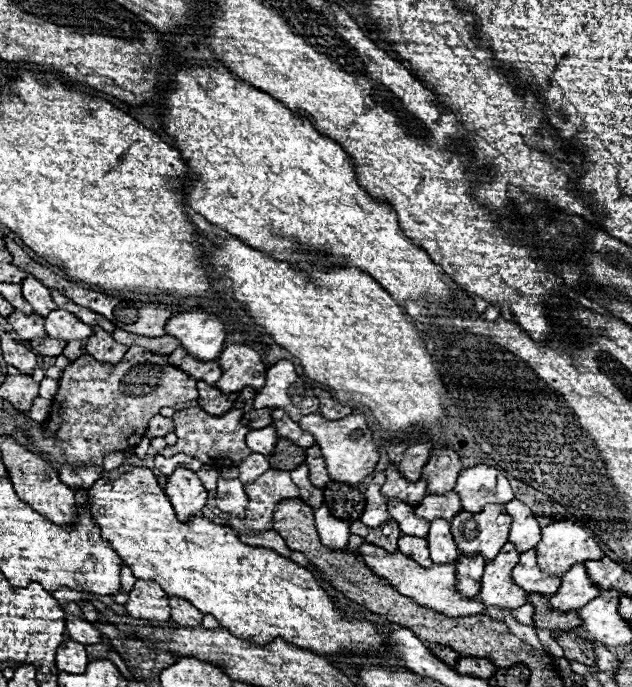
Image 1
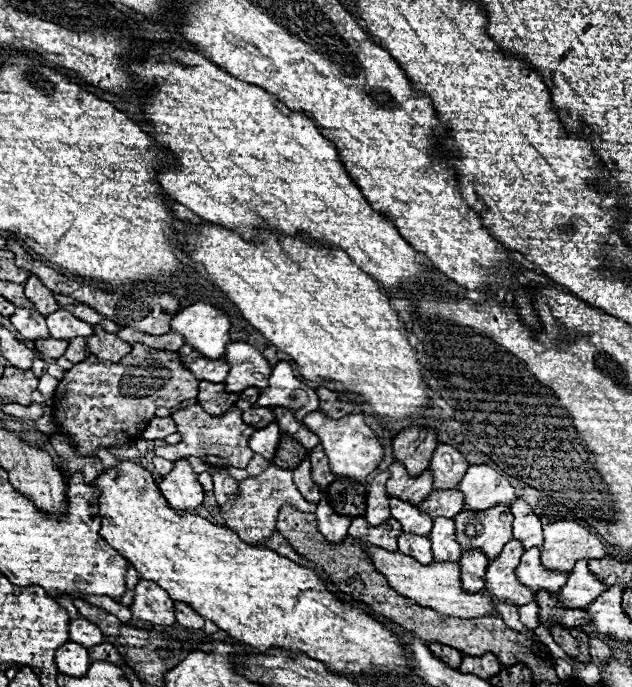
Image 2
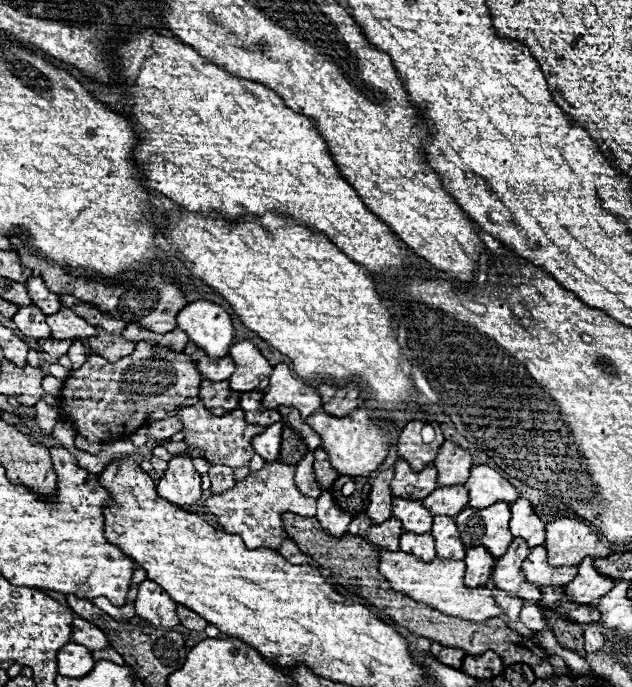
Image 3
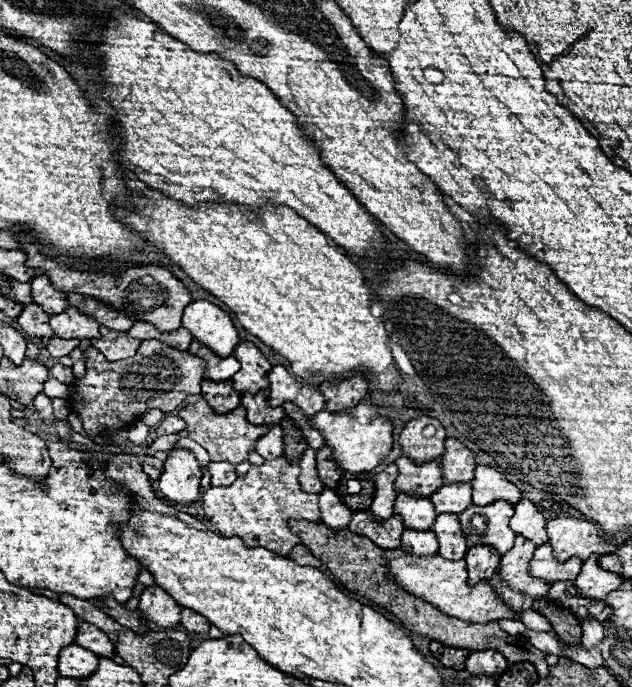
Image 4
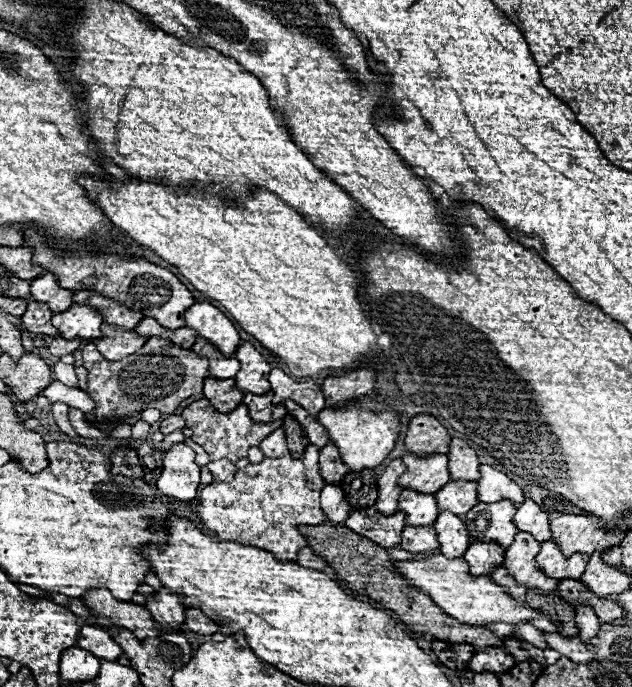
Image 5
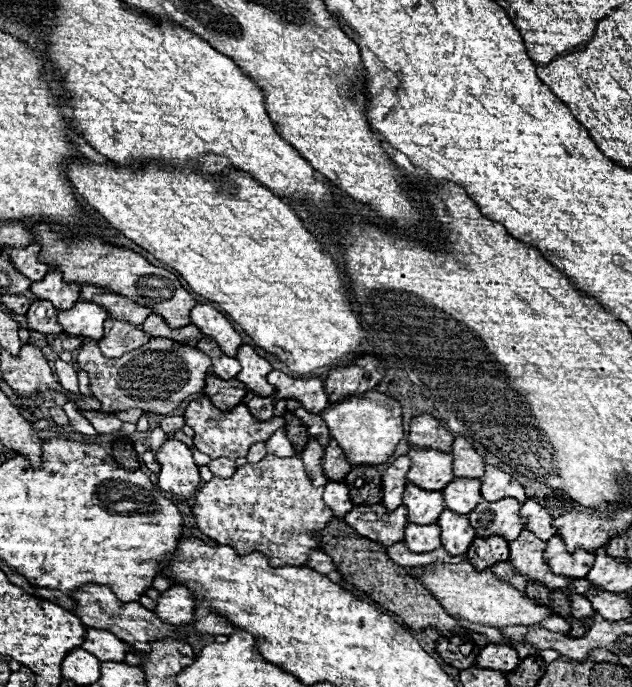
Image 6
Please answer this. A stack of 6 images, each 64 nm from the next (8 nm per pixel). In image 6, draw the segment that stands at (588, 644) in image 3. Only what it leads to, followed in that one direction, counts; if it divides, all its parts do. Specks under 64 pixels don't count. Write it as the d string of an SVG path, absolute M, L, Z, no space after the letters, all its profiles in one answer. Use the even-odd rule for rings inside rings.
M572 592L572 594L568 594L568 598L570 598L570 608L572 608L572 616L574 618L584 620L586 616L592 616L594 614L594 608L592 608L590 600L584 600L584 596L576 596Z

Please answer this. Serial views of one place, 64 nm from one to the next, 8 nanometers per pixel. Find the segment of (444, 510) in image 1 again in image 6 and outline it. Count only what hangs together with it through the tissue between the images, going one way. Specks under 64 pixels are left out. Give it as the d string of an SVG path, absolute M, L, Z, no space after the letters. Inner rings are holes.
M454 478L452 484L448 484L442 494L446 500L446 508L458 512L458 514L468 514L476 508L476 504L482 502L480 496L480 480L476 478Z

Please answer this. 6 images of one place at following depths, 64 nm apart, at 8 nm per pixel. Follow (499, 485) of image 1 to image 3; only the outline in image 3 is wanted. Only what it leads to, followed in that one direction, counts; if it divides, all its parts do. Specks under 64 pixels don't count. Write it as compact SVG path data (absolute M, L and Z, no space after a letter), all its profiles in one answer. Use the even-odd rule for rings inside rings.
M474 466L470 470L470 478L464 484L470 494L468 506L472 508L488 508L494 502L516 502L518 500L518 490L502 478L496 470L490 466Z

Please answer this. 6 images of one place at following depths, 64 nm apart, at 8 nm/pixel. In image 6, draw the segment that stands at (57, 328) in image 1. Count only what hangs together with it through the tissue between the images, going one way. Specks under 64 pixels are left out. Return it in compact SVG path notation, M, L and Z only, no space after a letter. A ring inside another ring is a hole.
M78 300L70 310L58 312L58 322L62 324L68 336L84 336L100 340L104 334L104 322L108 320L108 312L100 308L100 304L92 304L86 300Z

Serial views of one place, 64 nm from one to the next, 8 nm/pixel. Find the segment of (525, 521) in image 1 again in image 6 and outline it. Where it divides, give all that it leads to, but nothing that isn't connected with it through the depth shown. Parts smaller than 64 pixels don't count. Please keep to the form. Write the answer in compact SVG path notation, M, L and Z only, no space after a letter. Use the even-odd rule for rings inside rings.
M526 500L520 508L520 516L528 518L526 528L532 530L540 540L550 540L556 534L556 528L552 526L552 516L546 508L540 508L538 502Z

